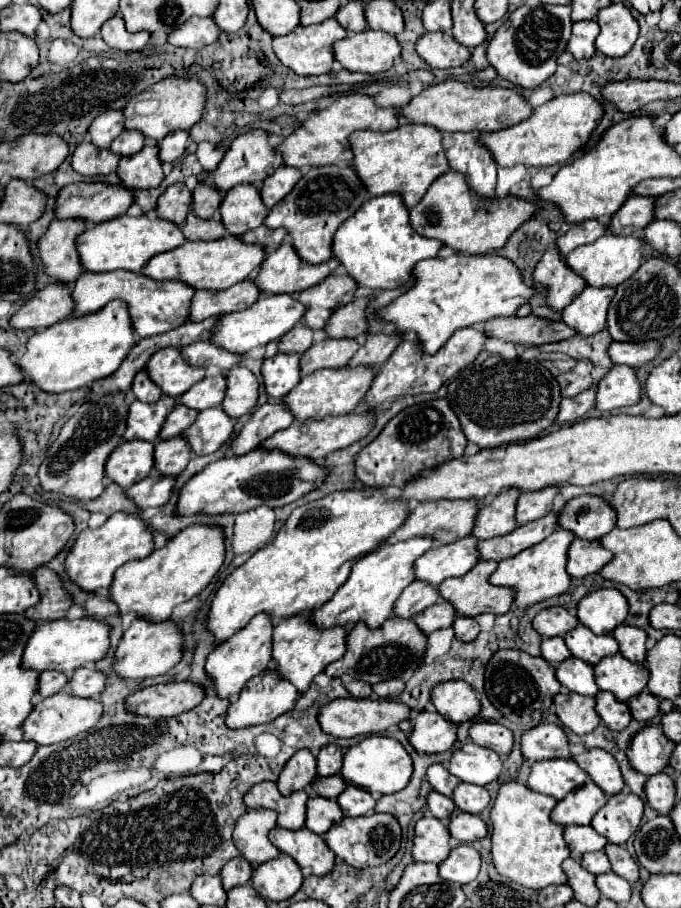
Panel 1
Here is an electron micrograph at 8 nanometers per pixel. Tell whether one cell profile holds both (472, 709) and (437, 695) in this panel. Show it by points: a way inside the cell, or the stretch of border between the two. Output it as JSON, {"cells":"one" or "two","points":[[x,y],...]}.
{"cells":"one","points":[[443,702]]}

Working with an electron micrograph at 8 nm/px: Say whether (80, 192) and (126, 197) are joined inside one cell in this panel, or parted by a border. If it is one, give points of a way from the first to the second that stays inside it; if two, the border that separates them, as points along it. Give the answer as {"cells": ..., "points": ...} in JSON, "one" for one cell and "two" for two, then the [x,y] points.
{"cells":"one","points":[[96,189]]}

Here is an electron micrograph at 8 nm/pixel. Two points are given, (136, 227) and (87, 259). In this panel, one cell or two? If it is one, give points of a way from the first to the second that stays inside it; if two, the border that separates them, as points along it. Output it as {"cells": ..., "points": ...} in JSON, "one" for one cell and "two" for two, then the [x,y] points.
{"cells":"one","points":[[121,240]]}

